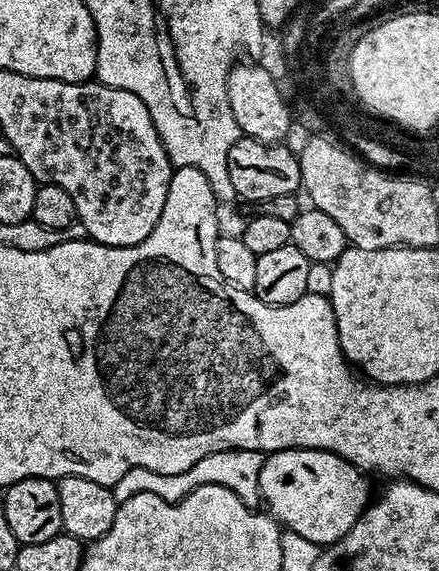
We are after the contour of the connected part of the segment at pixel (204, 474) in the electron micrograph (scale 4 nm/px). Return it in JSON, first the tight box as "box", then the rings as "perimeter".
{"box":[110,450,266,508],"perimeter":[[[227,450],[226,452],[214,452],[210,456],[202,456],[194,468],[186,468],[186,472],[177,474],[155,474],[146,468],[134,468],[122,476],[110,487],[112,494],[116,497],[117,503],[130,500],[130,496],[138,496],[142,492],[150,492],[154,496],[162,496],[162,500],[167,502],[177,502],[180,498],[185,498],[194,488],[205,486],[206,484],[218,484],[222,488],[230,488],[238,500],[242,500],[253,508],[259,507],[260,502],[260,478],[264,474],[264,459],[266,457],[263,450]]]}

